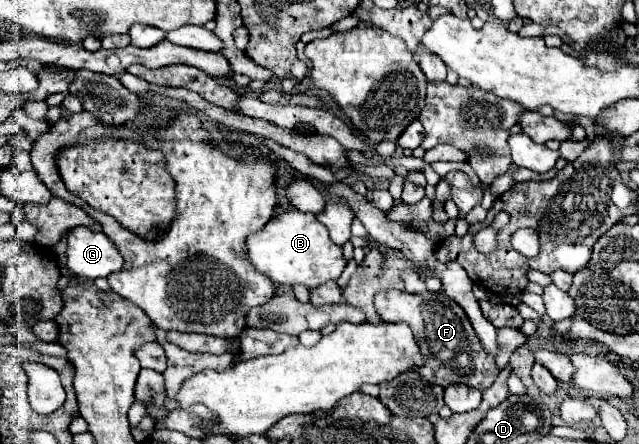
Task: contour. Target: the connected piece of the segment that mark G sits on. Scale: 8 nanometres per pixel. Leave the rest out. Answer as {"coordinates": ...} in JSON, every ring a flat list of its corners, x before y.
{"coordinates":[[74,228,68,232,68,250,66,266,74,276,100,278,118,272,124,264,116,246,102,234,92,232,90,228]]}

